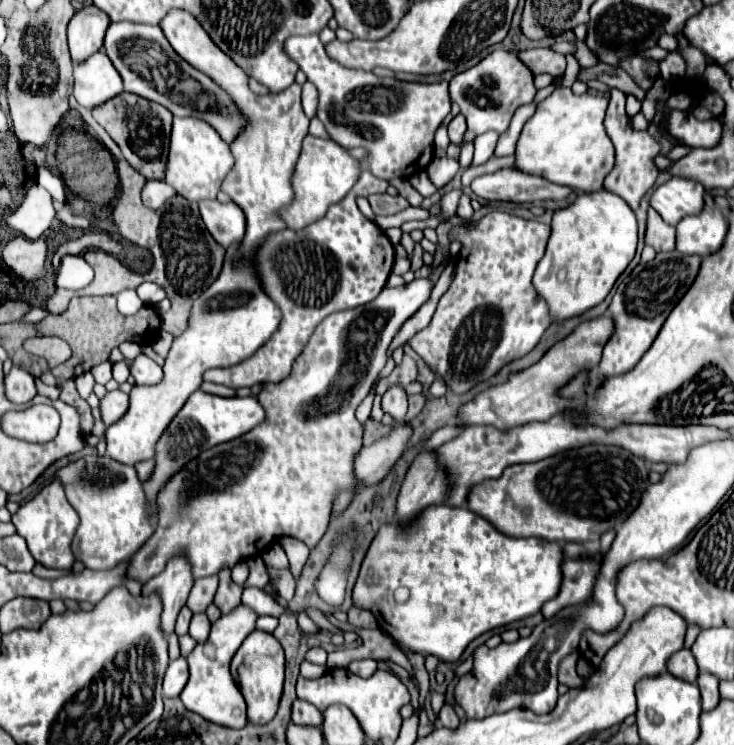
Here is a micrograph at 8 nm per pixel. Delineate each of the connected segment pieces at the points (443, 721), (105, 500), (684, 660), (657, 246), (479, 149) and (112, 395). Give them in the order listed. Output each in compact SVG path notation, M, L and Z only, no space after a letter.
M444 704L440 714L438 714L438 726L448 726L448 728L456 728L460 724L454 708L450 704Z
M84 456L76 462L70 462L68 466L56 470L54 478L64 486L66 498L72 504L72 508L80 516L80 526L76 528L78 548L76 548L76 560L80 560L90 570L110 570L118 562L128 560L132 554L140 550L140 546L152 536L154 532L154 520L148 512L148 502L142 490L142 482L136 476L136 470L132 466L126 466L122 462L112 460L110 456Z
M680 650L676 652L676 656L670 656L668 658L668 664L666 664L666 670L676 676L676 678L682 678L686 682L696 682L696 676L698 676L698 664L692 656L690 650Z
M650 208L648 210L648 228L646 228L646 244L652 246L656 252L672 252L676 240L676 228L664 224L660 214Z
M494 130L476 136L476 140L474 140L476 152L474 152L474 162L472 162L472 164L484 164L484 162L494 154L494 148L496 148L496 142L498 142L498 136L500 136L500 134L494 132Z
M120 390L106 392L106 396L100 400L100 416L106 428L116 420L120 420L126 410L128 410L128 394Z

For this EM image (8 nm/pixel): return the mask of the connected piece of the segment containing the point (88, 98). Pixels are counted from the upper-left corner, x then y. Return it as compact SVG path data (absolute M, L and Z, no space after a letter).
M98 50L84 62L72 62L74 66L74 98L86 106L92 108L96 104L102 104L104 100L120 94L122 78L112 66L106 52Z

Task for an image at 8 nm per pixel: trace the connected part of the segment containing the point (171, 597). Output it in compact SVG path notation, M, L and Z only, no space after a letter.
M184 556L170 558L166 562L166 568L152 576L144 586L142 594L148 596L152 592L158 592L162 596L164 612L162 612L162 630L164 634L174 632L174 622L180 612L180 608L186 604L188 594L192 590L194 578L192 578L192 566Z

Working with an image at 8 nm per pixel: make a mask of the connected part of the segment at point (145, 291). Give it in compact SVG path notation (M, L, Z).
M144 282L142 286L138 286L136 294L142 298L144 304L156 304L166 298L166 292L158 284L152 284L152 282Z

